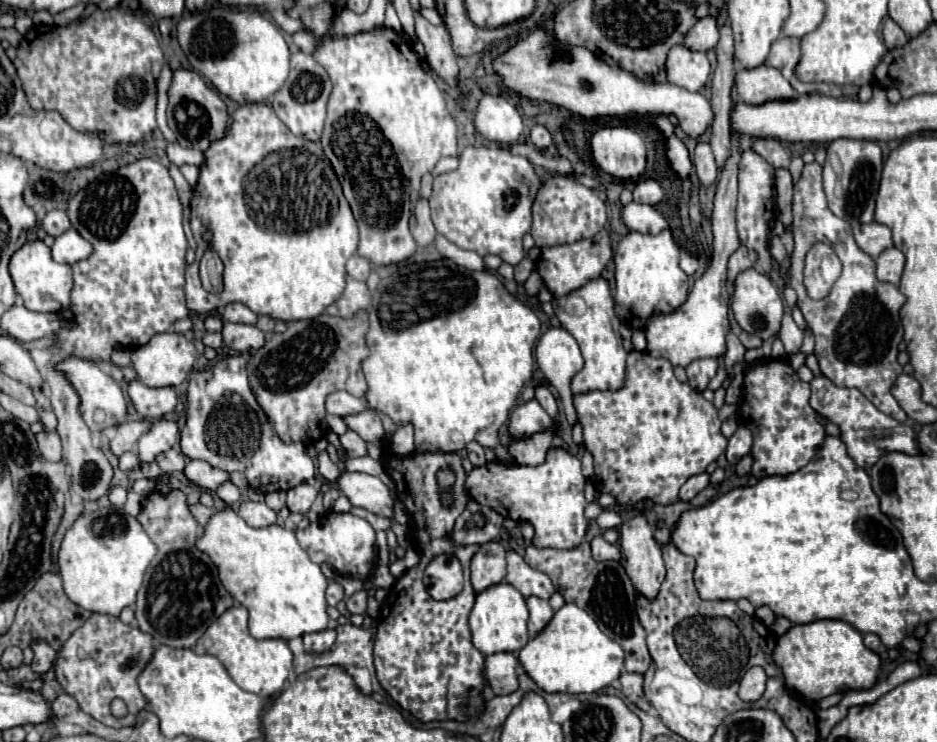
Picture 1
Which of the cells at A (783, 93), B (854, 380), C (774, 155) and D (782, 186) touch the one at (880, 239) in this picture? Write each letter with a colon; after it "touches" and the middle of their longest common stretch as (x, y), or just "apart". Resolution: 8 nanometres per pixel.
A: apart
B: touches (859, 246)
C: apart
D: apart

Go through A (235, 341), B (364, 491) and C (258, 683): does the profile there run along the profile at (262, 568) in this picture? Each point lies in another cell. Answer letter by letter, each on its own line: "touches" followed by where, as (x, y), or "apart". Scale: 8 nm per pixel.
A: apart
B: apart
C: touches (248, 629)

